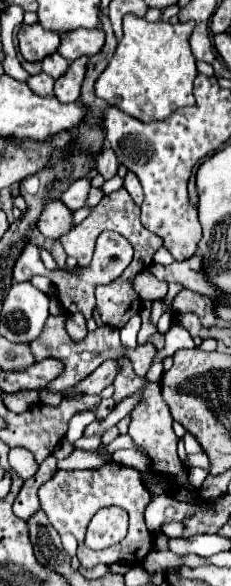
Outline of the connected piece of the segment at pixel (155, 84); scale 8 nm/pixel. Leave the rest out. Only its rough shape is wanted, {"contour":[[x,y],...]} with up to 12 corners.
{"contour":[[126,16],[96,96],[142,122],[194,106],[194,22]]}

